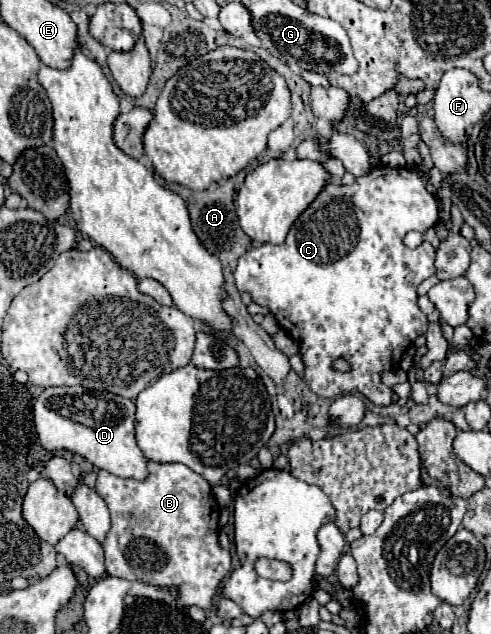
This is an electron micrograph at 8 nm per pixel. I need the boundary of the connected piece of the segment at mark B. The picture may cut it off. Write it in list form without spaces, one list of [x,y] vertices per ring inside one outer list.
[[[147,462],[147,470],[147,480],[119,478],[107,470],[97,472],[95,490],[107,502],[111,514],[111,530],[103,544],[107,574],[125,580],[141,580],[153,586],[177,586],[183,606],[199,606],[209,610],[221,580],[231,572],[231,556],[219,546],[217,540],[219,504],[213,496],[211,484],[185,464]]]

